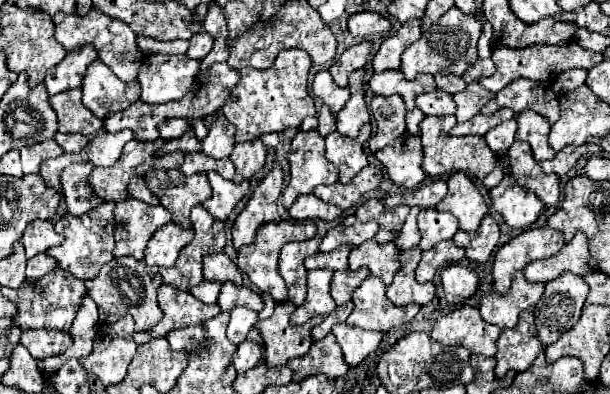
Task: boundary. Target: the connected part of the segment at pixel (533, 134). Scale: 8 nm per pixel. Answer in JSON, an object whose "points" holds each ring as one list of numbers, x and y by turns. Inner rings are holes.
{"points":[[520,112,516,116,518,120,518,132,516,132,516,140,524,140,530,142,534,158,538,162,550,160,556,156,556,152,550,148,548,144,548,132,550,132,550,122,544,120,544,116,538,116,536,112]]}

